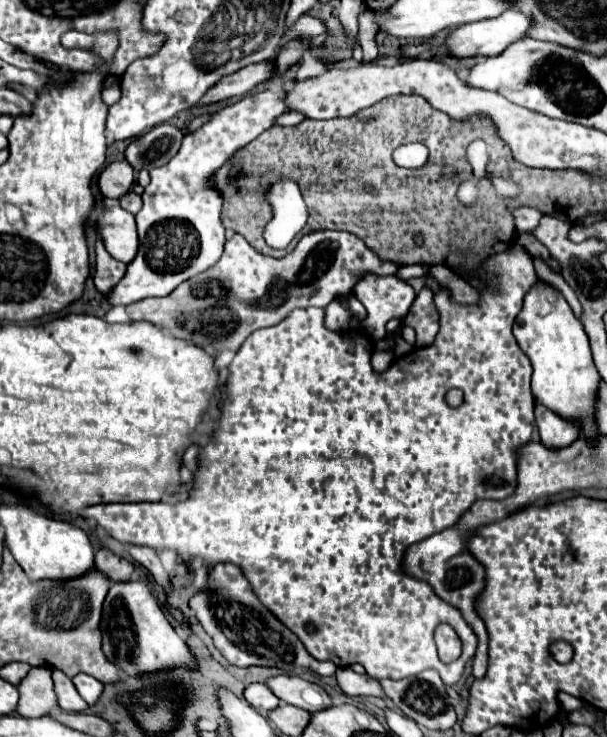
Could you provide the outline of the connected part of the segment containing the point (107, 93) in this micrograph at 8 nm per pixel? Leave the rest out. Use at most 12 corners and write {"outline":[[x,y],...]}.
{"outline":[[119,81],[103,89],[101,99],[109,107],[121,97]]}

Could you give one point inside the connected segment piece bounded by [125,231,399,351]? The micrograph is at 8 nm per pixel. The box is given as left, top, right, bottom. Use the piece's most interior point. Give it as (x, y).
(244, 291)

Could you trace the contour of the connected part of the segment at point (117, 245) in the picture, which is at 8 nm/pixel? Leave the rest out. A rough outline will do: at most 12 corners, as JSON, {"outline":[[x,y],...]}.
{"outline":[[119,205],[103,211],[99,237],[123,261],[135,259],[135,217]]}

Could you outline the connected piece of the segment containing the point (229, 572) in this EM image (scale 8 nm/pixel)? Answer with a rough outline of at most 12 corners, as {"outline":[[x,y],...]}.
{"outline":[[233,563],[189,599],[237,667],[335,675],[253,593]]}

